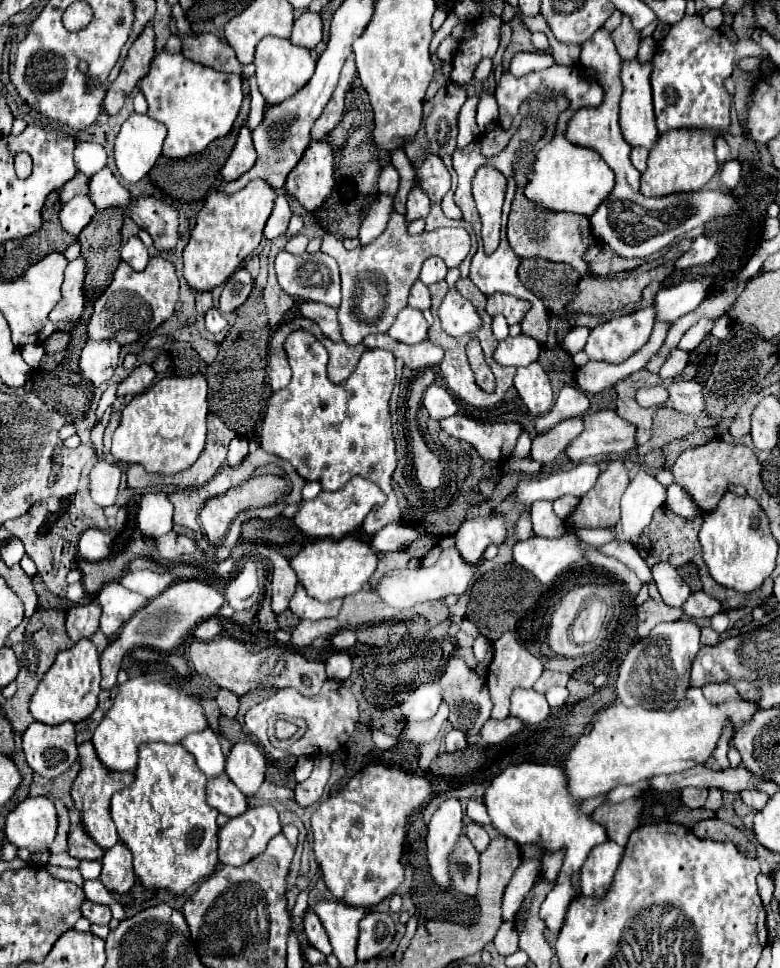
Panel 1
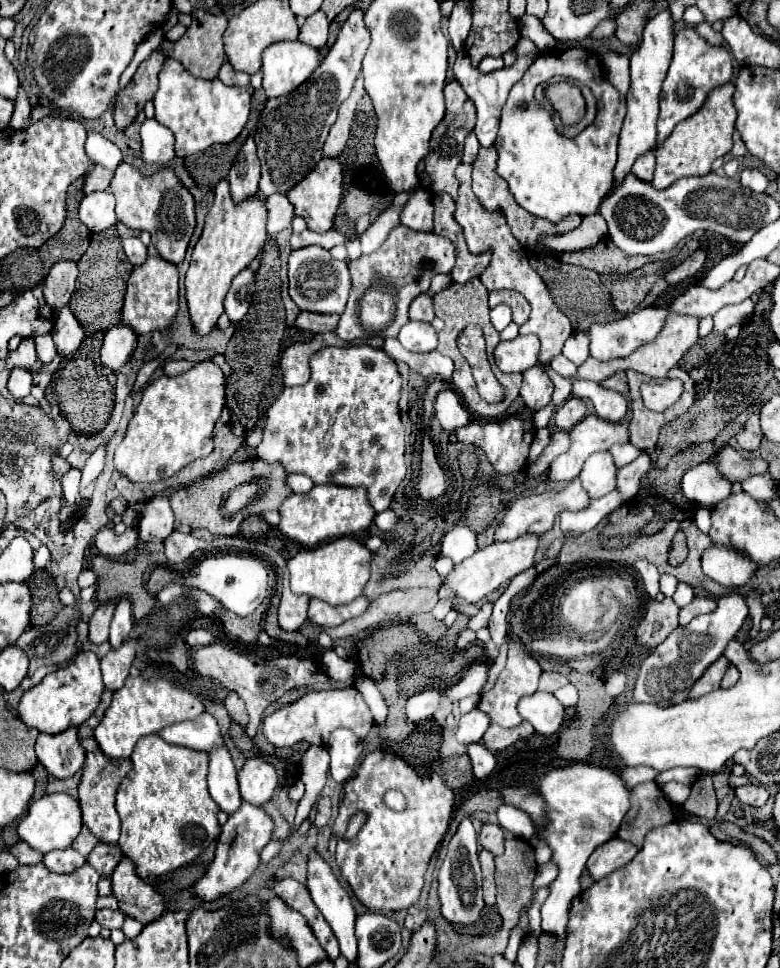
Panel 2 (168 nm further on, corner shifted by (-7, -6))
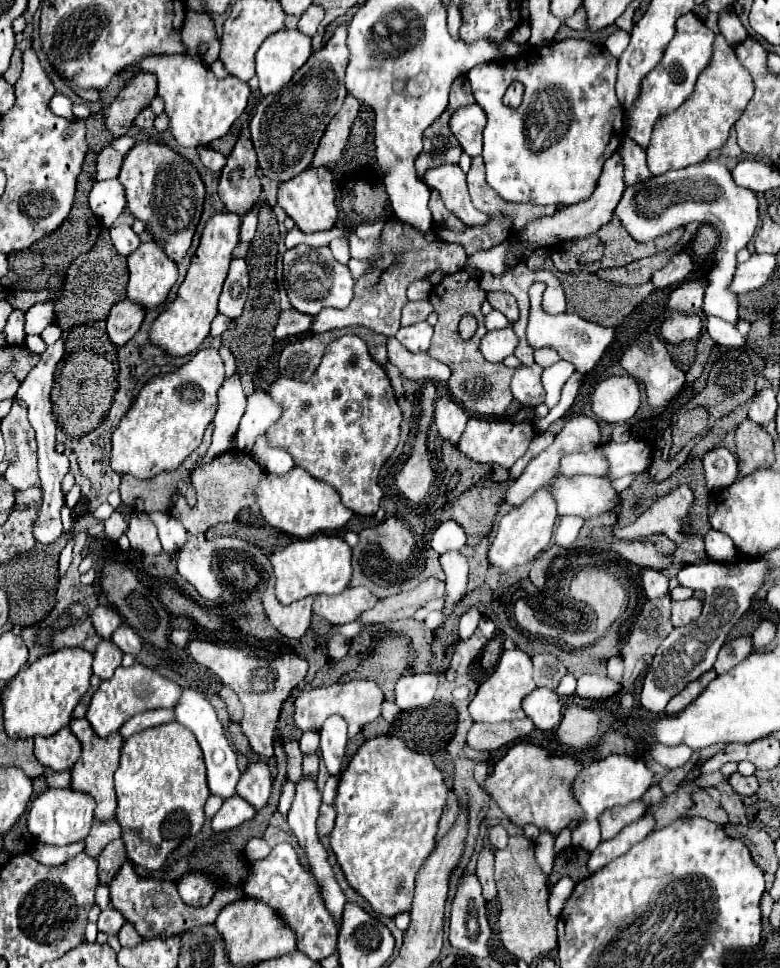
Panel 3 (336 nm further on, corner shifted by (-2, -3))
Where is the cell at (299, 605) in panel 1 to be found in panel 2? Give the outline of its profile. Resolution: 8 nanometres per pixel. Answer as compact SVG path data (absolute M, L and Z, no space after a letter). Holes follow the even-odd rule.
M361 595L359 599L355 599L347 605L339 605L339 607L327 605L325 601L319 601L319 599L311 599L309 621L317 623L321 627L337 627L337 625L345 623L347 619L361 615L367 607L369 607L369 599L365 595Z

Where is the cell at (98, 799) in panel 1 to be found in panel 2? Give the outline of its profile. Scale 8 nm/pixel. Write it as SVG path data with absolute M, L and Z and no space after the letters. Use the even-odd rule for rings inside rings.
M95 737L81 739L81 745L87 751L87 759L85 759L83 775L81 775L81 783L79 783L79 803L81 803L81 811L83 811L83 823L101 841L117 843L119 831L121 831L121 819L119 819L117 809L115 809L115 793L119 789L119 783L131 771L133 765L129 759L121 759L121 761L107 759L107 755L103 755L103 751L99 749Z

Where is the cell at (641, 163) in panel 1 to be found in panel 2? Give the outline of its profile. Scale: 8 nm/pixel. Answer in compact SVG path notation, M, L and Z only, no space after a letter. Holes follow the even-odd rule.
M647 151L645 155L641 155L637 161L635 161L635 165L633 165L633 175L635 177L639 177L641 181L647 181L647 183L651 183L651 179L653 179L653 169L655 169L655 153L653 151Z

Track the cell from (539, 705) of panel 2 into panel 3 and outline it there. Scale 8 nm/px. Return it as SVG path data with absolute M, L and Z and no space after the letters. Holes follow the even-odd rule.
M536 688L522 700L524 714L540 730L550 730L562 722L562 700L548 688Z

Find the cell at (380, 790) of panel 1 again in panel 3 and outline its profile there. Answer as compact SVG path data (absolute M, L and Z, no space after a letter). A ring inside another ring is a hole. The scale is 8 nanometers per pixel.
M378 736L366 740L348 768L342 772L336 794L336 826L330 834L330 846L344 870L348 884L366 898L372 910L384 916L396 916L410 908L416 876L436 846L436 830L442 810L446 806L448 786L442 778L442 772L434 766L428 754L412 752L396 736Z

